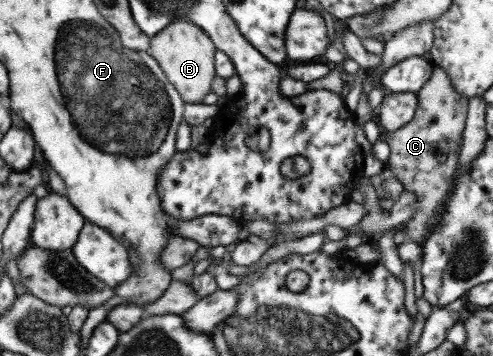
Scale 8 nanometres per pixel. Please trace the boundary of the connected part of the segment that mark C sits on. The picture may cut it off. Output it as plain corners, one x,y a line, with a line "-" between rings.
440,67
432,69
426,83
415,94
418,105
412,119
399,130
383,133
382,140
390,151
384,162
386,175
394,176
402,184
404,192
412,192
416,196
416,211
403,227
406,239
418,244
424,243
426,224
452,184
458,163
456,154
462,144
467,100
452,89
448,75

